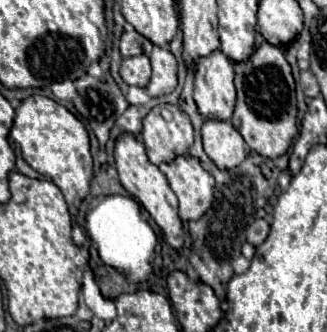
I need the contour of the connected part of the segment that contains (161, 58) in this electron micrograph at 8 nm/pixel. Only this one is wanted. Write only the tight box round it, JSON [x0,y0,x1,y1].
[146,47,176,97]

